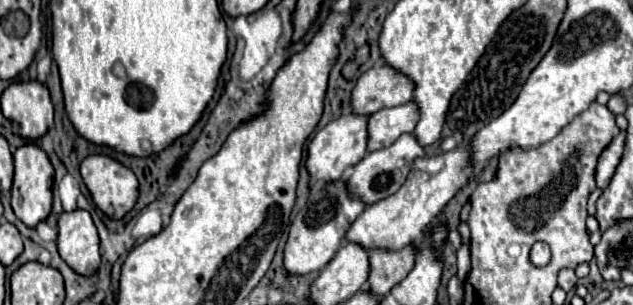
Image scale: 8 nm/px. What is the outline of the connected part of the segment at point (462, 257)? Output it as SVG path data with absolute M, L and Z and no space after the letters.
M463 243L463 245L461 245L461 249L457 251L457 277L459 277L461 281L465 281L465 277L467 277L469 269L471 269L471 261L469 261L469 247Z

